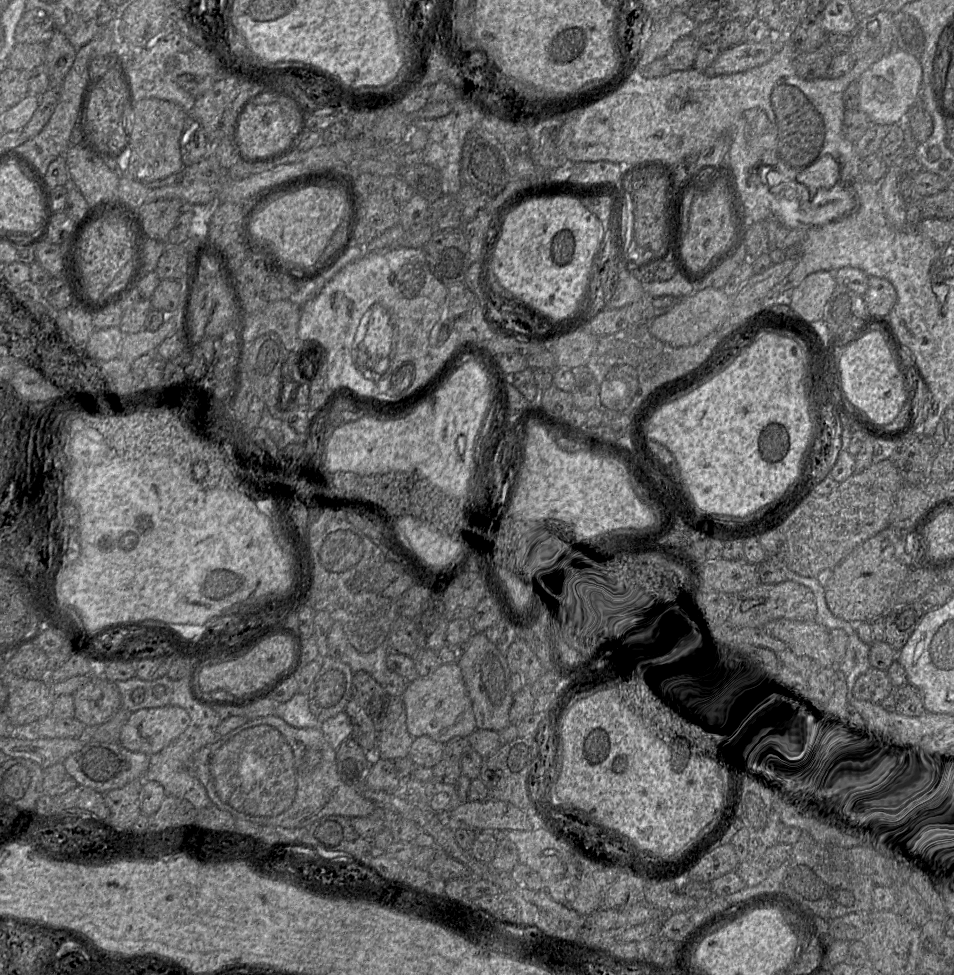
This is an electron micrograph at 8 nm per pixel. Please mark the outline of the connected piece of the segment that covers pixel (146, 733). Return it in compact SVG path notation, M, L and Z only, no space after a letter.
M179 706L140 709L136 712L132 712L122 727L119 743L130 751L143 753L148 756L154 755L182 734L189 723L189 714L185 709Z

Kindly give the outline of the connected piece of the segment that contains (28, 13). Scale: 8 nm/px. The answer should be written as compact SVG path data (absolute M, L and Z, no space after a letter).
M41 8L25 10L16 30L16 43L47 43L55 32L52 18Z

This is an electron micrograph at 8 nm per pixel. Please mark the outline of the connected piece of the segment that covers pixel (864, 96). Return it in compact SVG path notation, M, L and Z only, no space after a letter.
M894 49L872 64L857 80L859 106L872 124L892 126L902 123L909 108L920 96L922 81L920 59L899 49Z

